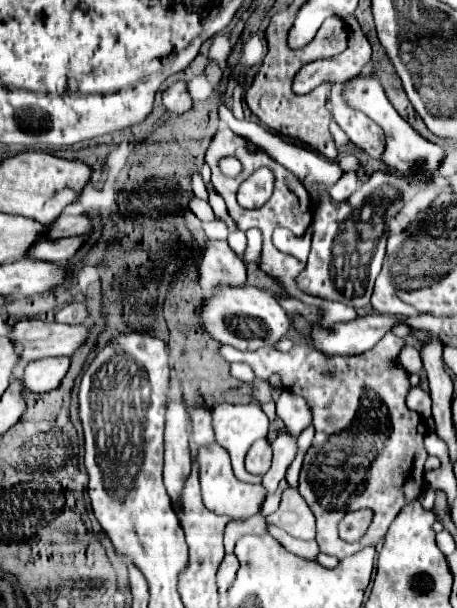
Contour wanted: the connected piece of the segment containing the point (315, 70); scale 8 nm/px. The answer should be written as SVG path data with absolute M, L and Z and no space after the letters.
M347 19L349 25L349 47L331 59L317 59L309 65L305 65L293 81L295 93L309 93L317 85L329 81L329 83L343 83L353 79L361 73L361 69L371 59L371 43L367 41L365 33L361 31L357 19Z

